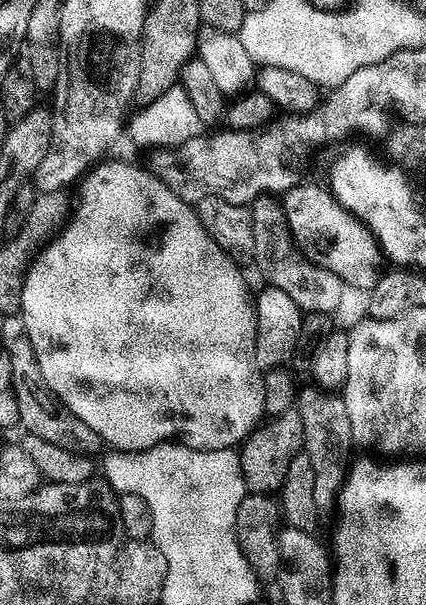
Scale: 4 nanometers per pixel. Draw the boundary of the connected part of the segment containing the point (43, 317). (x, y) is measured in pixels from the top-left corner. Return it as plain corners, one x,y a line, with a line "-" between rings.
103,160
98,163
97,168
92,169
90,173
82,179
83,187
79,190
79,215
72,217
58,234
43,247
35,256
35,261
27,267
27,275
23,278
23,304
21,307
21,319
23,318
23,326
25,336
33,344
33,352
37,356
37,364
41,368
41,376
45,380
45,384
64,406
68,406
73,412
73,416
77,416
81,420
85,420
85,424
89,424
89,428
93,428
93,432
97,432
100,443
106,444
111,450
144,450
150,446
155,446
159,442
169,442
172,440
182,440
186,445
192,446
195,450
229,450
238,447
240,443
252,434
257,426
260,425
261,419
264,417
264,398
263,398
263,380
264,375
255,364
255,304
253,301
253,290
247,287
247,282
243,279
240,263
231,259
230,253
219,247
217,240
213,240
213,236
209,236
209,232
201,224
199,219
199,211
192,203
181,200
181,196
177,196
174,192
163,183
156,174
151,173
146,165
134,166
131,162
107,162

